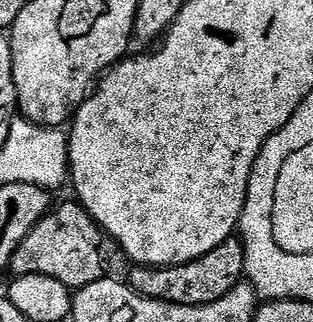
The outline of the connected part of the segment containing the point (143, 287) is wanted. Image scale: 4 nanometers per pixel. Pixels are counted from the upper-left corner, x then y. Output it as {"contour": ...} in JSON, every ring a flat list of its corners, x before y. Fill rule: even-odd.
{"contour":[[230,237,226,243,219,244,201,259,192,259,189,263,180,263,174,267,132,268,127,282,144,299,161,299,164,303,175,305,203,305,217,301,240,282,245,274,245,244,240,238]]}

